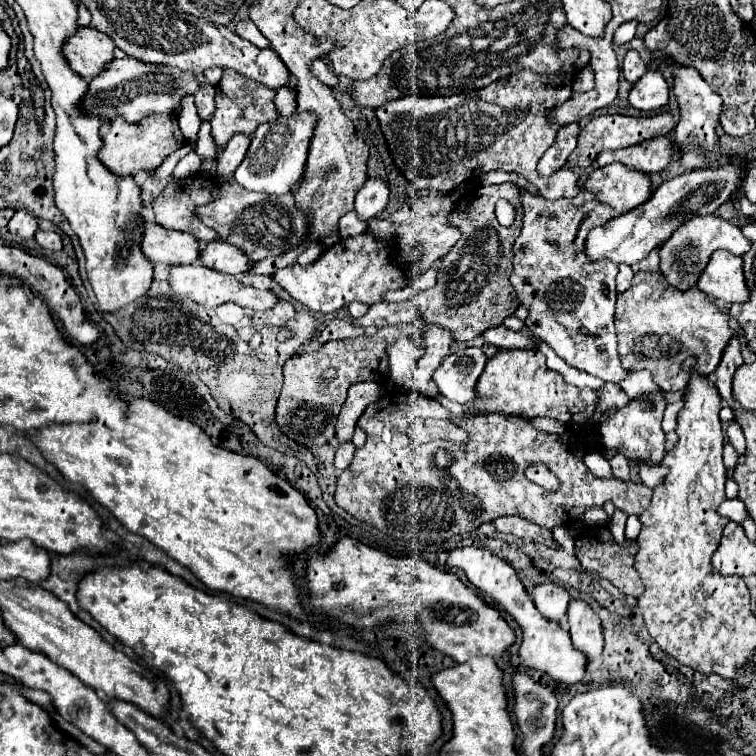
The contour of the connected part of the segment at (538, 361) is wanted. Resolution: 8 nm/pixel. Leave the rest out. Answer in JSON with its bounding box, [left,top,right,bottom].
[435,350,598,424]

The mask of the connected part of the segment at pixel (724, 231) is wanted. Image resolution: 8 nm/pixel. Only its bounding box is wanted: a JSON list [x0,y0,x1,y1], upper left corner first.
[660,214,752,292]

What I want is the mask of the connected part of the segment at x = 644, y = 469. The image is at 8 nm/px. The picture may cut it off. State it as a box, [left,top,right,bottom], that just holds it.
[636,462,668,488]

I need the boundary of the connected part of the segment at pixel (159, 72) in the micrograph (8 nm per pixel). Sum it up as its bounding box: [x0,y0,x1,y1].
[82,58,200,122]

